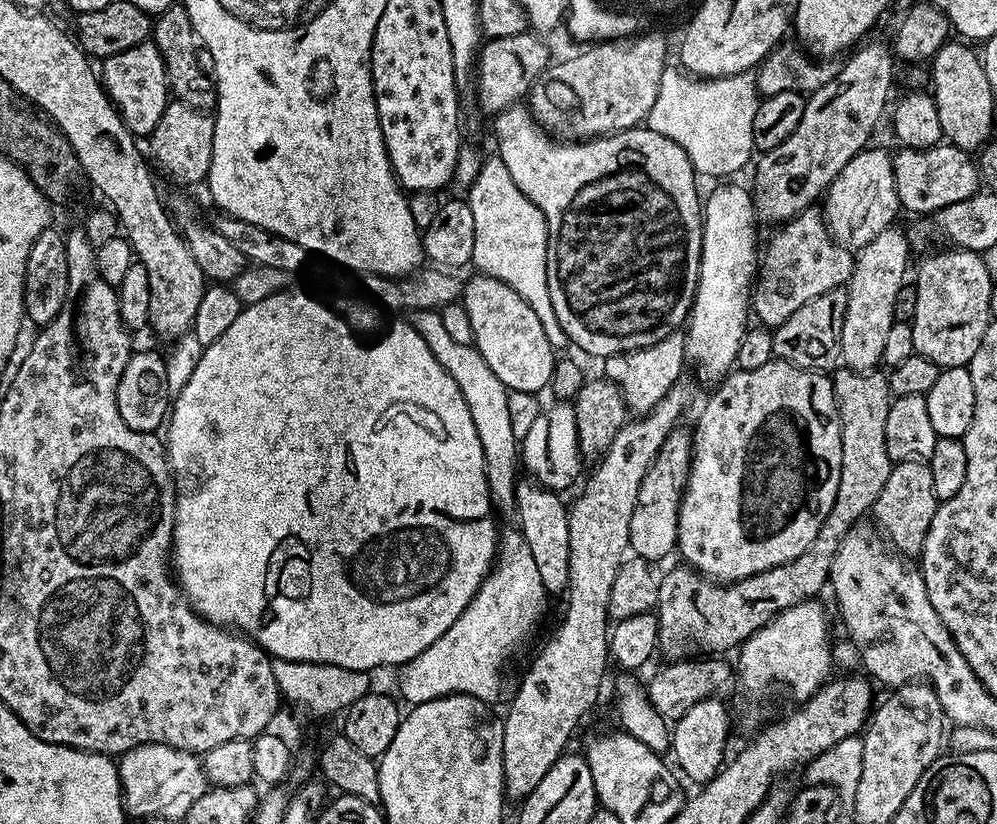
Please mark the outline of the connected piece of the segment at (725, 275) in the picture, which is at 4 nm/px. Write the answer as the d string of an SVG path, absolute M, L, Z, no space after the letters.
M734 182L717 183L712 193L707 193L702 204L704 233L702 234L702 250L700 251L700 277L696 283L696 297L692 303L692 311L686 321L684 337L684 355L689 361L696 363L696 376L702 383L712 386L721 378L733 371L738 354L738 346L742 346L742 338L750 327L750 301L754 291L754 281L758 276L758 248L756 252L756 202L751 191L748 192L740 184Z

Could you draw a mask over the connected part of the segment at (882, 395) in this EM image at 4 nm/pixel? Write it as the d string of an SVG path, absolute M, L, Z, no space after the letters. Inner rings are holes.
M841 367L839 371L832 376L832 385L834 386L834 394L836 395L836 405L840 411L840 433L842 434L842 470L840 471L840 477L838 478L838 494L834 498L834 506L830 510L830 514L826 514L826 518L822 522L822 530L818 530L818 539L812 543L802 555L798 558L794 558L790 562L786 562L782 566L777 568L771 568L765 572L759 572L753 576L747 576L744 580L734 580L728 583L713 582L708 579L707 576L701 576L699 572L694 568L687 566L679 566L680 568L672 568L663 577L659 577L660 596L658 603L658 619L660 622L660 638L658 641L658 648L661 653L665 652L668 655L669 661L675 662L691 657L693 654L701 648L701 653L704 654L724 654L727 648L735 649L737 646L744 643L745 640L749 640L753 634L755 634L764 625L769 624L780 612L785 612L790 606L800 604L804 600L811 600L819 597L820 591L825 591L826 585L829 583L832 574L832 563L834 562L834 554L838 550L838 546L846 538L846 534L851 528L857 527L861 523L860 520L865 515L866 517L871 513L872 508L876 505L876 499L878 494L882 494L882 486L886 486L886 478L890 478L890 470L892 469L893 460L890 458L890 454L886 454L886 414L890 410L892 401L894 399L892 391L888 389L888 377L880 370L873 370L871 372L853 372L851 368Z

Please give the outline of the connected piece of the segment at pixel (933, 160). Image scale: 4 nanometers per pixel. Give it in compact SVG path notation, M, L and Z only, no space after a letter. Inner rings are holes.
M941 142L928 149L901 147L899 151L892 156L894 186L905 213L931 214L946 206L954 206L954 202L966 202L966 198L981 191L977 161L953 144Z

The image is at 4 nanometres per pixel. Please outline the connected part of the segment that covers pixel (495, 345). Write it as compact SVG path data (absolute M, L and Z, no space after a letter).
M483 274L473 277L462 288L462 303L474 329L472 344L486 358L486 366L502 378L509 392L542 393L543 388L551 385L558 356L550 338L546 338L546 330L542 330L542 322L538 322L538 314L506 282Z

